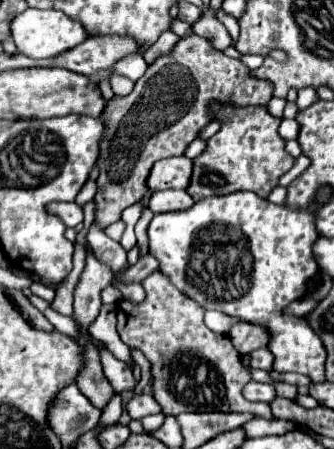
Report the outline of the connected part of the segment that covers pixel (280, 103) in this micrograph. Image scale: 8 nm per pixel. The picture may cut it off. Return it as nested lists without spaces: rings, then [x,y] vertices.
[[[272,97],[272,99],[268,101],[266,109],[268,109],[268,113],[270,113],[272,117],[278,117],[278,119],[282,119],[282,111],[284,111],[284,105],[286,105],[286,99],[278,99],[278,97]]]

